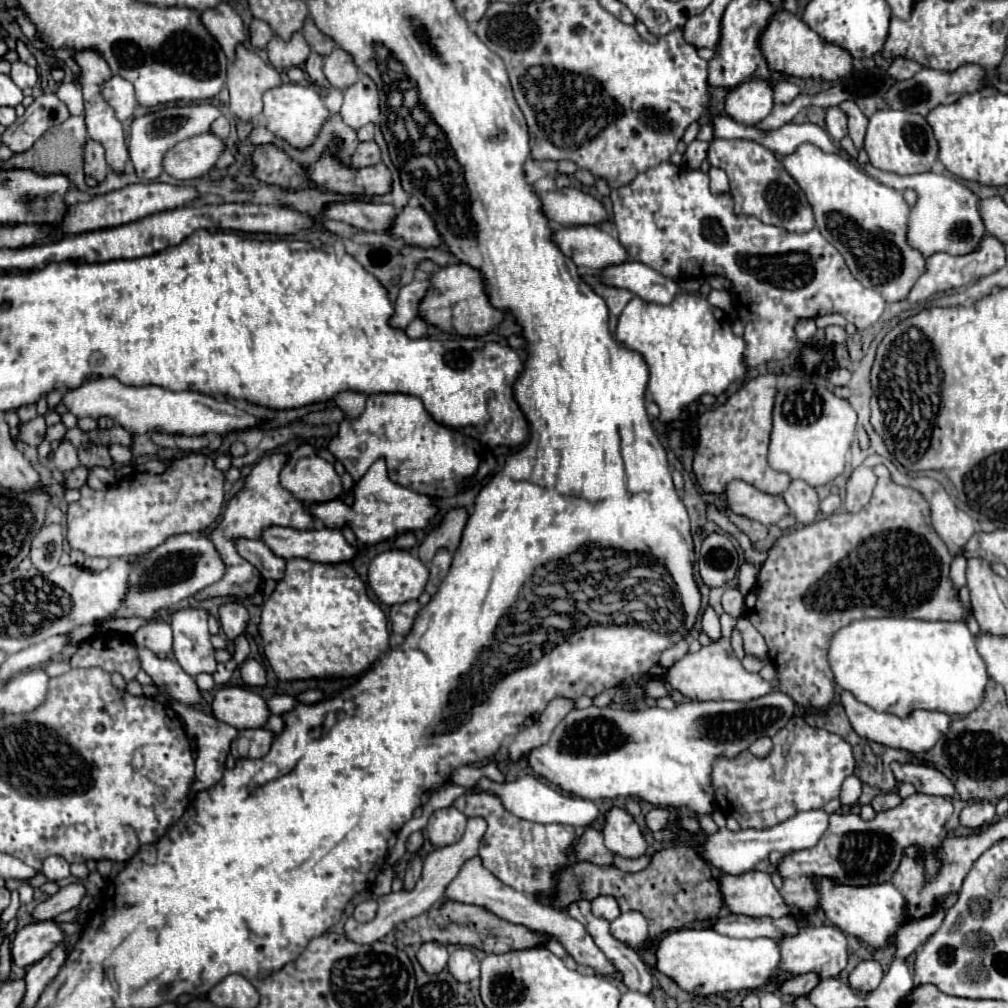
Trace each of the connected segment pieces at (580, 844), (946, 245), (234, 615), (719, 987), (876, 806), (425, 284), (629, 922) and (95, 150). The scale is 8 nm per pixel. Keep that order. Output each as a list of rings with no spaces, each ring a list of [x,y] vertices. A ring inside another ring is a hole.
[[[587,826],[585,832],[577,838],[575,846],[573,846],[573,856],[575,860],[587,860],[593,864],[613,864],[613,852],[609,852],[603,844],[603,834],[593,828]]]
[[[855,162],[855,164],[861,166],[869,176],[883,182],[885,186],[891,186],[891,188],[895,188],[899,192],[905,190],[905,188],[911,188],[911,190],[917,192],[917,202],[915,202],[915,206],[911,206],[911,212],[909,212],[907,242],[909,242],[911,248],[919,250],[923,254],[923,258],[929,258],[931,254],[937,254],[937,252],[969,254],[971,250],[979,248],[979,238],[983,238],[983,234],[985,234],[985,226],[983,226],[983,220],[981,220],[981,214],[979,214],[979,198],[969,188],[965,188],[961,182],[957,182],[955,178],[943,176],[943,174],[933,174],[933,172],[913,174],[913,176],[899,176],[899,174],[893,174],[893,172],[877,170],[871,164],[859,164],[859,162]]]
[[[239,602],[223,604],[219,608],[219,622],[221,622],[221,628],[223,628],[227,640],[233,642],[239,634],[245,632],[247,622],[249,622],[249,612]]]
[[[683,928],[669,932],[667,936],[661,938],[657,948],[659,972],[675,980],[679,988],[695,996],[761,988],[779,972],[779,964],[781,964],[781,952],[775,940],[771,938],[739,940],[719,934],[711,928],[703,928],[703,930]]]
[[[887,792],[887,794],[879,794],[871,800],[871,806],[875,812],[883,812],[889,808],[895,808],[901,802],[901,798],[897,796],[897,792]]]
[[[425,278],[425,280],[413,280],[411,284],[407,284],[399,290],[399,298],[395,304],[395,316],[391,320],[391,324],[395,328],[405,328],[417,316],[419,304],[425,298],[429,286],[431,286],[431,282],[429,282],[429,278]]]
[[[625,912],[611,922],[611,934],[623,944],[639,948],[647,940],[647,920],[639,912]]]
[[[89,140],[85,146],[85,176],[91,176],[97,182],[103,182],[107,172],[109,172],[109,166],[105,162],[103,146],[95,140]]]

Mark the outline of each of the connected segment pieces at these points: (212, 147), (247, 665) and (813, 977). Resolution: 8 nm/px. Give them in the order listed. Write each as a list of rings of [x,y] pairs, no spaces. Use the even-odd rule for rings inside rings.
[[[211,132],[199,134],[175,144],[163,158],[163,170],[173,178],[193,180],[209,172],[223,150],[223,140],[219,140]]]
[[[247,658],[243,664],[241,664],[241,678],[247,686],[265,686],[265,670],[263,666],[253,660],[253,658]]]
[[[811,972],[811,974],[801,974],[801,976],[789,978],[789,980],[781,986],[781,990],[783,990],[785,994],[805,996],[805,994],[809,994],[817,984],[819,984],[819,976]]]

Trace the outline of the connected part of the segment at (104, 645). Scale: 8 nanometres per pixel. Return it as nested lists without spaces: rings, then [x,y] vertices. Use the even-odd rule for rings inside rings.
[[[105,632],[81,642],[69,664],[71,668],[97,666],[107,670],[109,674],[119,672],[125,682],[135,680],[137,672],[141,670],[137,646],[125,632]]]

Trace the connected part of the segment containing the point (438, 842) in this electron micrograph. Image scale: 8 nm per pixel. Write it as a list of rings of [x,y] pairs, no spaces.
[[[455,806],[441,808],[431,814],[427,824],[427,836],[435,848],[449,846],[459,842],[459,838],[465,832],[465,824],[467,824],[467,816],[461,814]]]

